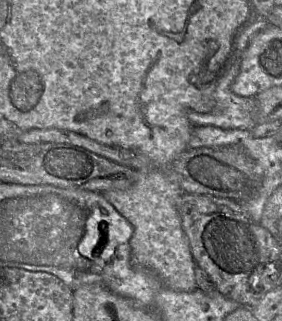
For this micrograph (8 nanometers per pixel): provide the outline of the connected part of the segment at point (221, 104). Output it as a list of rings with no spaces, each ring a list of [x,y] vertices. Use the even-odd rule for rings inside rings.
[[[231,55],[224,63],[218,80],[214,100],[215,107],[209,113],[188,112],[188,120],[194,127],[214,126],[221,129],[251,130],[257,124],[257,105],[254,97],[242,97],[231,91],[231,85],[239,73],[240,59]]]

